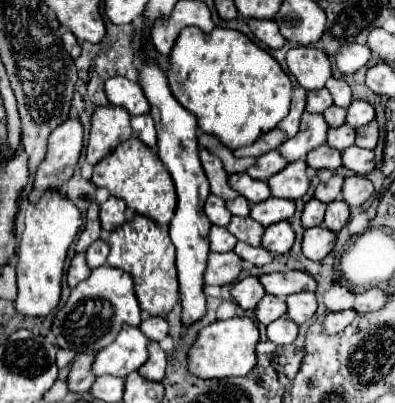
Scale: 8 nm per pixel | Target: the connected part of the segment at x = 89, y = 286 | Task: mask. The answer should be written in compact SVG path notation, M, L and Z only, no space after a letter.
M105 264L91 270L91 276L71 290L67 302L53 316L51 334L59 348L67 348L77 354L97 352L111 344L125 324L141 324L141 308L135 298L133 278L125 270L117 270Z

